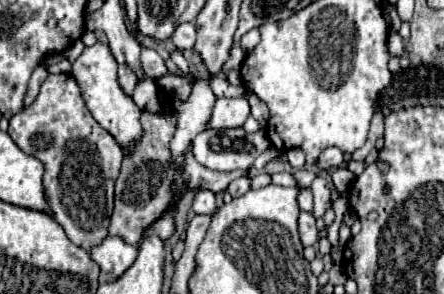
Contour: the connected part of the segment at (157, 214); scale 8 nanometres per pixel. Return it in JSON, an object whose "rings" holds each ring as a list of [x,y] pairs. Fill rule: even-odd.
{"rings":[[[169,110],[167,114],[143,112],[141,126],[143,126],[141,138],[135,140],[133,150],[123,156],[121,174],[115,182],[115,210],[109,226],[111,236],[121,236],[129,244],[139,244],[143,232],[149,226],[153,226],[153,222],[159,220],[167,212],[167,208],[177,204],[177,194],[187,192],[187,184],[191,186],[191,190],[211,190],[217,194],[223,192],[227,184],[233,180],[231,172],[215,172],[197,164],[197,160],[191,154],[191,148],[187,150],[183,164],[175,166],[169,150],[169,142],[177,126],[175,110]],[[175,184],[185,184],[185,186],[175,188]]]}

